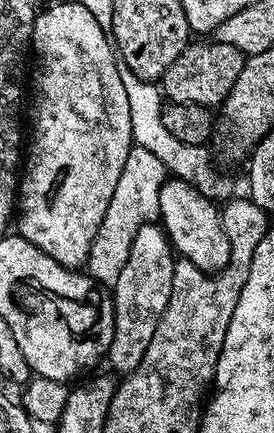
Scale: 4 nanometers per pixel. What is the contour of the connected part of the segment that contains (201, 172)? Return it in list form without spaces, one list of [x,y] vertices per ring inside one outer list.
[[[121,67],[120,77],[122,86],[126,89],[126,99],[130,102],[130,130],[135,147],[150,150],[150,154],[154,154],[175,179],[185,180],[207,200],[227,202],[233,199],[238,192],[236,184],[212,165],[213,153],[208,153],[209,149],[204,146],[190,146],[186,142],[178,142],[178,138],[174,138],[174,134],[166,130],[166,125],[162,123],[162,106],[165,101],[162,99],[161,89],[153,81],[138,78],[134,70],[126,67]]]

